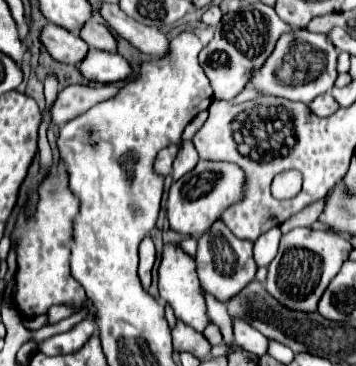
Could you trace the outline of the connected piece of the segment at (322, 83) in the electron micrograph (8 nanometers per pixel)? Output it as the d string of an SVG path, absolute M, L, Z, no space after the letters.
M300 29L296 33L282 35L264 67L252 75L250 85L260 89L262 95L278 95L292 101L310 103L318 95L328 93L334 87L334 81L338 77L336 63L338 63L338 49L332 45L328 35Z

